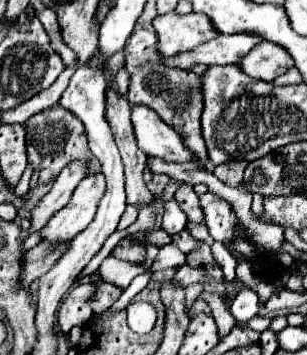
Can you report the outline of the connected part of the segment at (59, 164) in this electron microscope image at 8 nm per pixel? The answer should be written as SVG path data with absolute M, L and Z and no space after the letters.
M51 107L51 109L45 109L43 113L33 115L25 123L25 127L27 127L27 157L29 157L29 163L33 167L41 169L41 173L39 173L41 185L47 183L51 177L59 175L61 169L75 159L87 159L89 173L101 171L99 161L91 155L91 151L87 147L87 135L85 135L83 123L75 115L65 111L63 107Z

